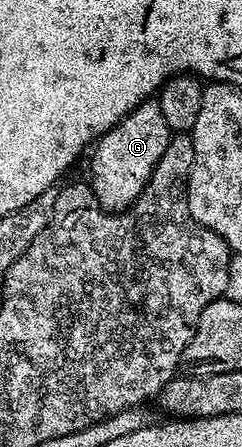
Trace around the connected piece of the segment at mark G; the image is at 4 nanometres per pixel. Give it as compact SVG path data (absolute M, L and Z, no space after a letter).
M147 100L98 139L93 147L94 159L90 162L88 184L105 210L127 210L138 199L150 183L152 172L156 164L160 164L160 156L164 156L171 137L172 132L168 124L164 124L164 116L160 116L157 101Z

